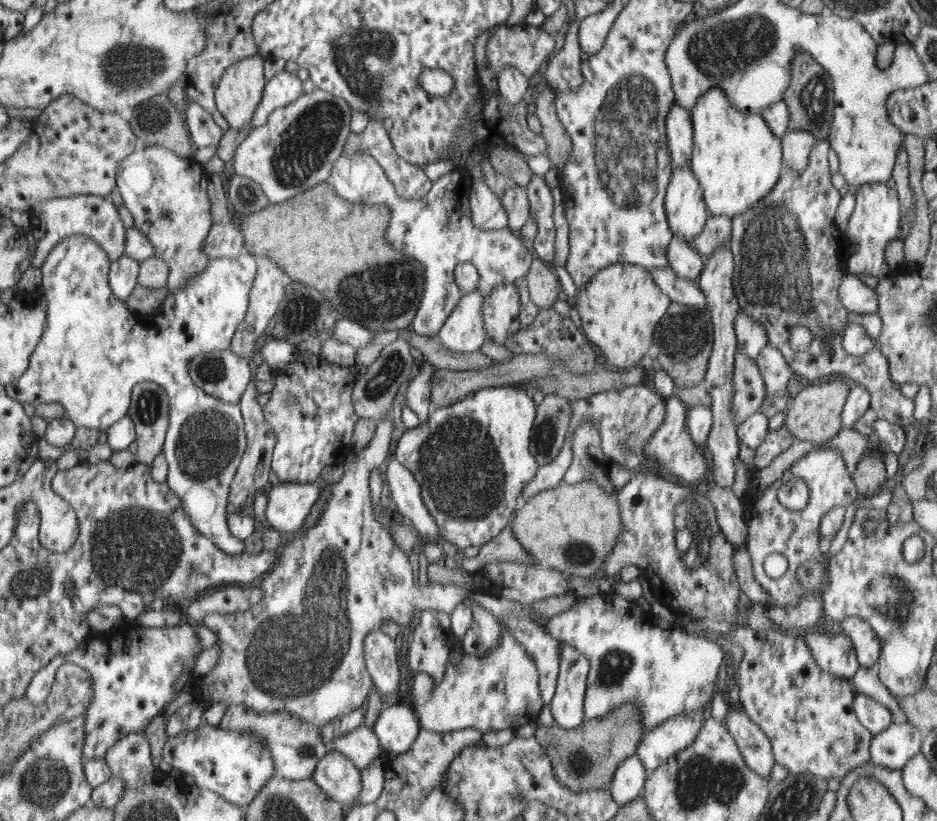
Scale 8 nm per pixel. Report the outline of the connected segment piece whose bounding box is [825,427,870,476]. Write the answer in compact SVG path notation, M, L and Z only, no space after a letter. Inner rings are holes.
M841 428L840 432L836 436L830 438L825 446L838 447L844 461L846 461L846 469L852 476L854 469L856 469L858 461L862 457L862 452L868 450L870 441L868 441L868 435L858 432L854 429Z

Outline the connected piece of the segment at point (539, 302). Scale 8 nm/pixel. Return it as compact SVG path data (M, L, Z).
M535 258L529 273L524 278L527 282L527 290L529 291L530 301L540 309L551 309L555 302L562 297L560 289L560 278L556 276L556 271L541 259Z

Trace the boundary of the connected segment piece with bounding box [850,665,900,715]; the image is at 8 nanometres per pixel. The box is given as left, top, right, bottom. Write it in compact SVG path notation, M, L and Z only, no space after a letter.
M858 667L858 672L850 678L857 694L862 693L872 697L879 704L886 706L889 712L897 715L900 711L895 696L880 682L876 667Z

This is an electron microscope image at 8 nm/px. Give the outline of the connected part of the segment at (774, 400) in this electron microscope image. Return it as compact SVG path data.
M766 345L756 359L761 376L765 380L766 394L759 411L772 418L774 414L786 412L792 402L788 391L788 380L795 376L780 349Z

